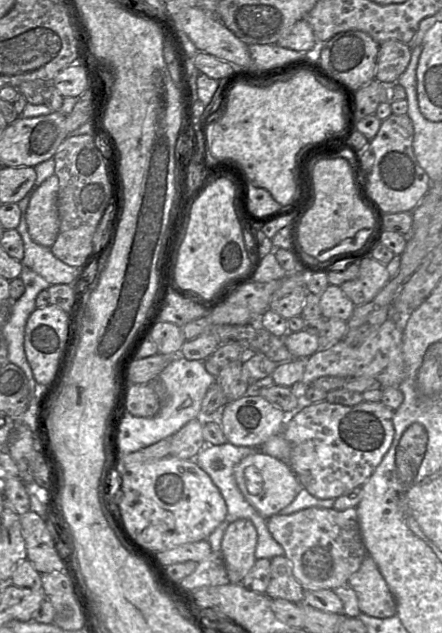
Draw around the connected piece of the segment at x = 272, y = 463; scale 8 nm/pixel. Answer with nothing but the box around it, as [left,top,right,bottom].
[234,452,302,519]

